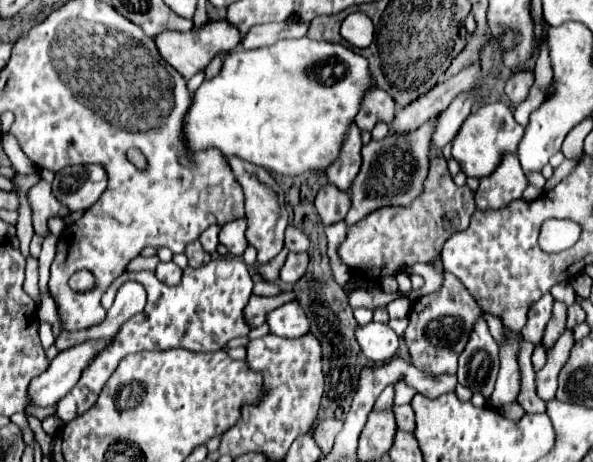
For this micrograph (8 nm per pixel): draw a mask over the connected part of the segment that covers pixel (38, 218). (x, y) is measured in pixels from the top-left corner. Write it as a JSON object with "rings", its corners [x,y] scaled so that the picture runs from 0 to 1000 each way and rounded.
{"rings":[[[67,390],[61,403],[51,407],[47,433],[54,446],[54,476],[57,476],[57,502],[73,515],[84,506],[81,496],[81,472],[84,468],[111,468],[118,463],[115,450],[108,450],[91,424],[88,424],[88,403],[74,390]]]}

